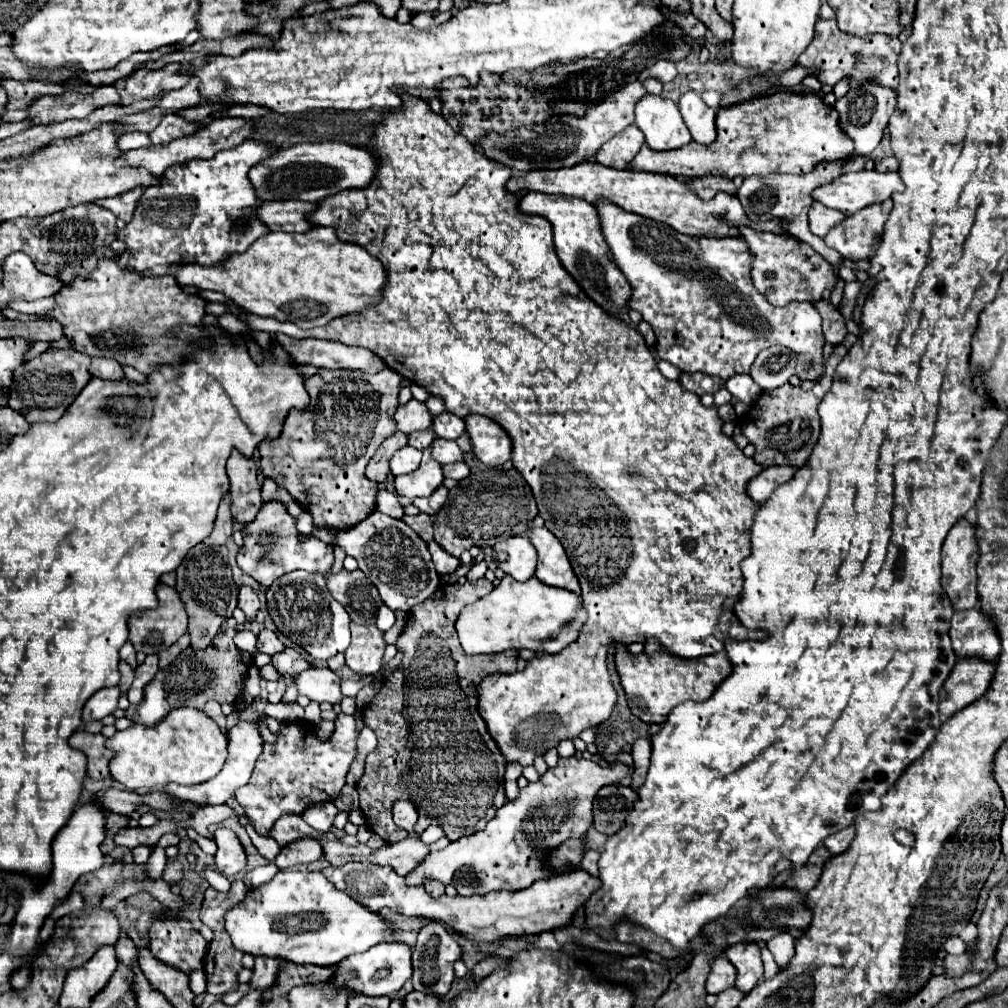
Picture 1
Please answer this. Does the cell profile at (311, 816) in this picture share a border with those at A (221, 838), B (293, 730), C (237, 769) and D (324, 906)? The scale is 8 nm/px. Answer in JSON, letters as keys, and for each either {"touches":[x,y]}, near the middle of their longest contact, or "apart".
{"A":"apart","B":{"touches":[316,803]},"C":"apart","D":"apart"}

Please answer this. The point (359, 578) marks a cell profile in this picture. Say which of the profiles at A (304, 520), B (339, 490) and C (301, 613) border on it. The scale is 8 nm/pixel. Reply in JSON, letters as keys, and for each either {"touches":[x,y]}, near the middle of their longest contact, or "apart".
{"A":"apart","B":"apart","C":{"touches":[337,600]}}

